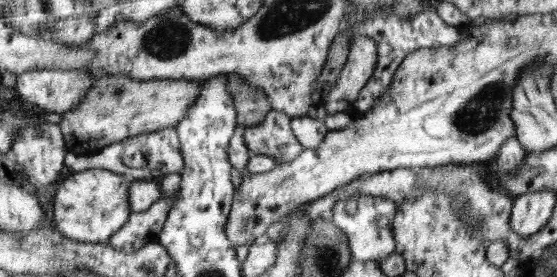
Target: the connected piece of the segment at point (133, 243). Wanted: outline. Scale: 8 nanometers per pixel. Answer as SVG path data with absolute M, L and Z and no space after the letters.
M176 190L172 198L164 198L162 194L160 199L146 211L132 211L124 227L120 228L107 244L112 245L114 249L123 250L124 253L136 253L142 247L158 242L162 228L167 223L168 213L178 199L180 191Z

